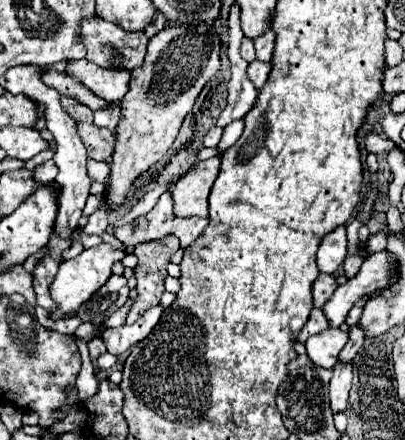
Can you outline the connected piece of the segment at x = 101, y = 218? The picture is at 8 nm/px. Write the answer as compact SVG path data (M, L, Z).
M104 193L100 195L100 207L88 217L88 225L84 227L86 233L96 233L102 235L108 227L108 205L104 201Z

